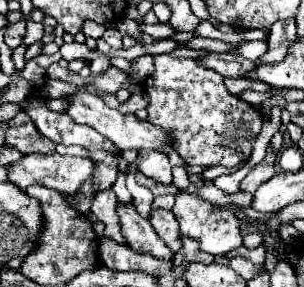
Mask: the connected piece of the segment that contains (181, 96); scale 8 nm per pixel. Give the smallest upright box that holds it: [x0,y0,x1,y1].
[144,49,264,167]

